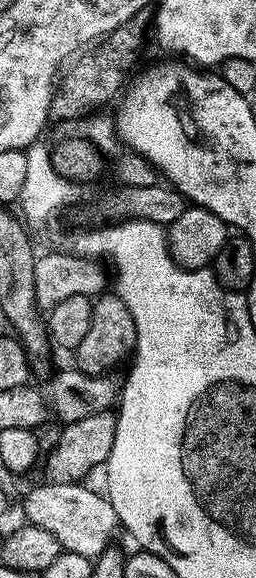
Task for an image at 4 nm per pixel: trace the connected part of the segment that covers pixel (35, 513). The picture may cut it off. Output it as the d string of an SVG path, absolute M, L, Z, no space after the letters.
M42 482L40 487L34 487L26 495L26 500L22 503L22 511L26 514L25 522L32 527L48 529L56 541L60 541L63 551L80 553L92 561L97 559L98 555L104 553L106 547L115 542L114 534L120 531L120 524L116 517L116 509L112 509L109 499L101 490L93 491L90 487L85 487L85 482L76 483L51 483Z

